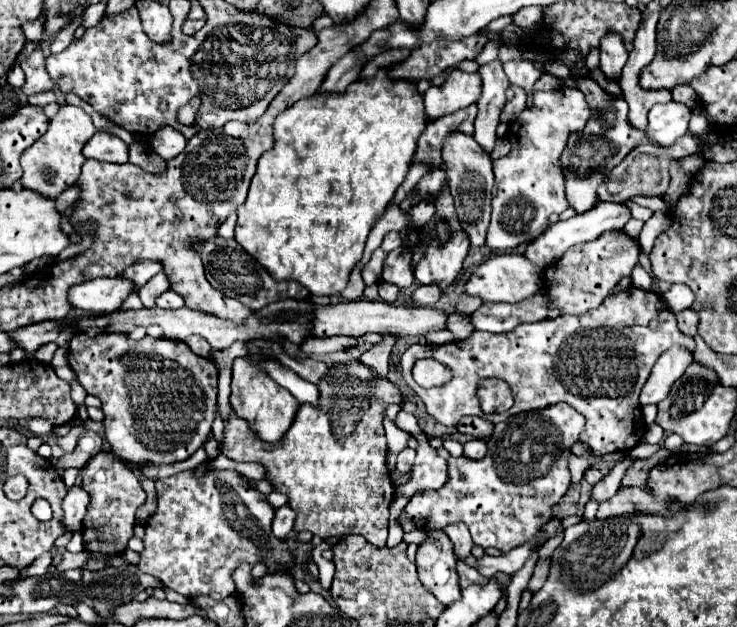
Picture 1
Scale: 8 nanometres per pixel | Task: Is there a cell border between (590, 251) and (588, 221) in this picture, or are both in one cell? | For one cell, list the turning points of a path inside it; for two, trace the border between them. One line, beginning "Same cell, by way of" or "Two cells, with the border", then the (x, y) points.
Two cells, with the border (545, 270), (556, 264), (567, 253), (567, 250), (570, 250), (573, 246), (596, 240), (605, 232), (623, 229)

